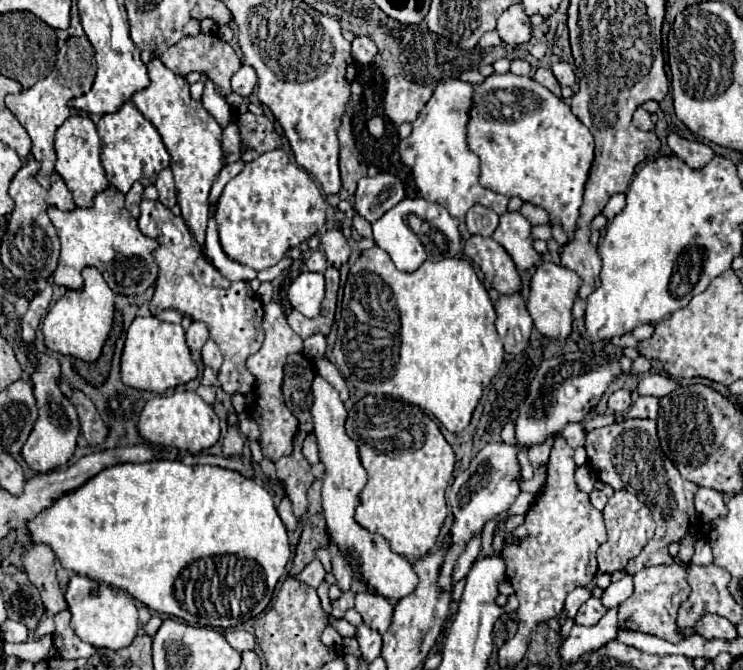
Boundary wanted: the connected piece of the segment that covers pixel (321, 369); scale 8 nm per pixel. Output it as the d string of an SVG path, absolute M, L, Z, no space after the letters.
M320 358L320 360L316 360L316 368L318 368L318 374L338 390L340 398L348 400L348 386L346 386L342 374L336 370L336 366L328 358Z

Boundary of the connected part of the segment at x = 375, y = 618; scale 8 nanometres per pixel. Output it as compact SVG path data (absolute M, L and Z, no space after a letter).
M364 592L364 594L356 594L356 606L354 606L364 622L378 630L380 634L384 634L384 630L388 630L390 622L392 622L392 610L394 610L394 604L380 596L380 594L370 594L370 592Z

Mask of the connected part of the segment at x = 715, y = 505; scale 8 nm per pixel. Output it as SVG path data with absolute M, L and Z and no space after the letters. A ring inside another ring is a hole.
M700 488L700 490L696 492L694 506L696 506L698 516L700 516L704 522L710 522L710 520L720 518L720 516L726 514L726 504L724 504L724 500L722 500L722 494L716 492L716 490L710 490L710 488Z

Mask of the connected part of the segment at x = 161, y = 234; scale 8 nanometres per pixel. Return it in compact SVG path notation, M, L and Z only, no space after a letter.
M142 200L138 226L146 236L156 238L160 244L154 250L160 272L154 296L150 300L150 312L158 314L162 308L172 308L180 310L182 316L204 322L208 326L210 338L224 354L224 364L218 374L222 390L228 394L250 394L254 386L254 376L246 368L246 358L258 352L264 342L262 302L258 300L258 296L250 290L248 282L230 282L212 264L208 264L202 256L202 250L198 250L200 244L188 230L182 216L174 216L170 208L166 208L162 202Z

